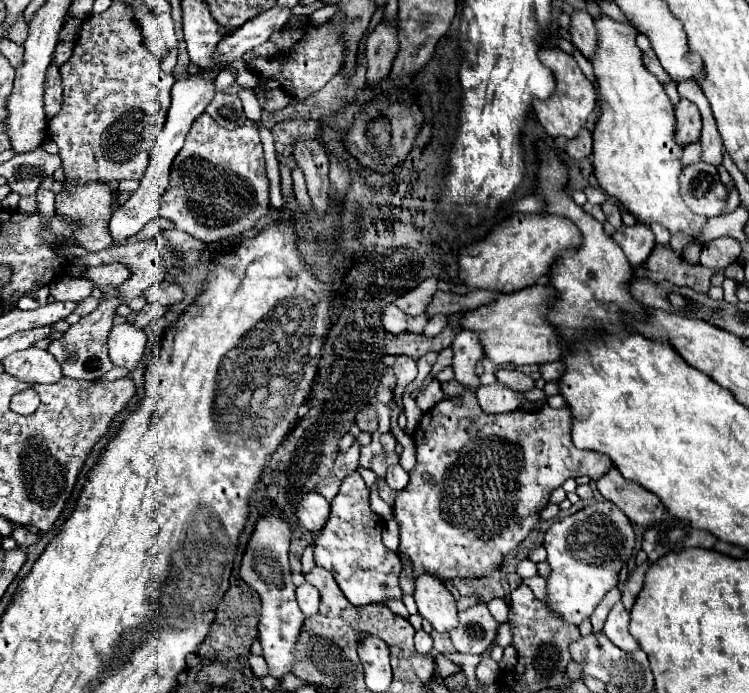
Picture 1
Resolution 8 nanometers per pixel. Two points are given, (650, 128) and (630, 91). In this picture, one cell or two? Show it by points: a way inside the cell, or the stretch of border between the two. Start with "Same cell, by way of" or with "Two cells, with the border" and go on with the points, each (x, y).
Same cell, by way of (637, 112)

